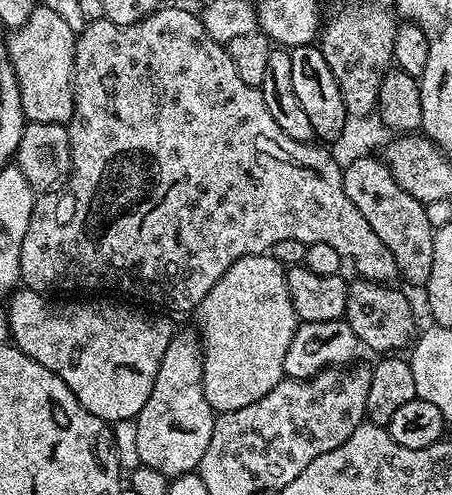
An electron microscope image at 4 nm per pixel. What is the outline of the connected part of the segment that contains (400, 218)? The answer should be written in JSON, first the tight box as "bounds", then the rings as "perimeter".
{"bounds":[342,157,436,288],"perimeter":[[[381,157],[352,159],[350,163],[345,163],[342,179],[348,200],[352,200],[352,204],[364,212],[364,220],[372,224],[372,232],[376,232],[376,236],[384,240],[388,252],[392,252],[399,275],[415,282],[418,288],[425,287],[432,273],[432,236],[436,229],[428,224],[425,205],[408,196],[408,192],[396,184],[392,172]]]}

